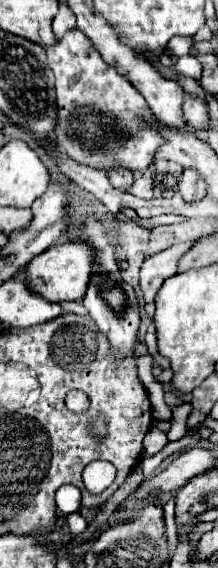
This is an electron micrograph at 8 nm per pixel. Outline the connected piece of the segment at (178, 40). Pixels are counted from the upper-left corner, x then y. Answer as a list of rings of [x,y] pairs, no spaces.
[[[172,37],[172,41],[168,43],[168,51],[176,57],[186,55],[188,49],[192,47],[192,39],[190,37]]]

